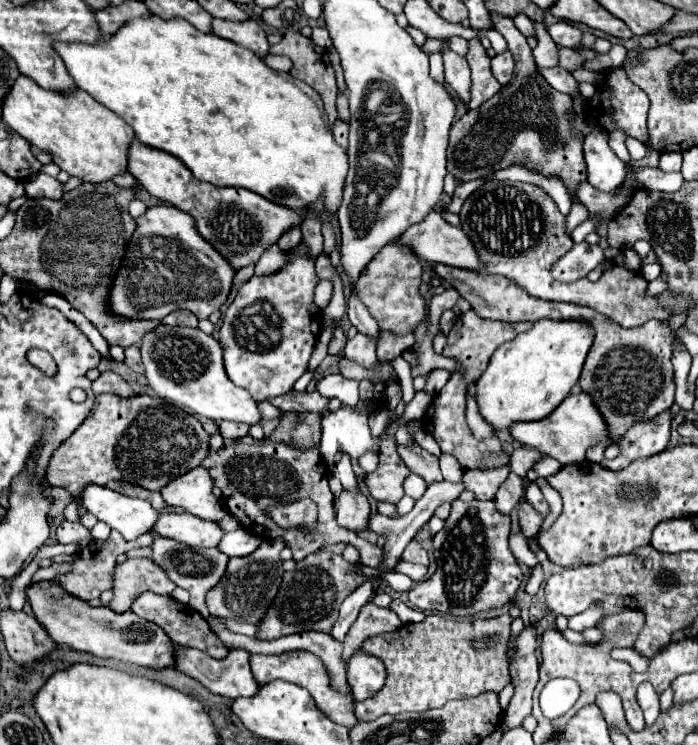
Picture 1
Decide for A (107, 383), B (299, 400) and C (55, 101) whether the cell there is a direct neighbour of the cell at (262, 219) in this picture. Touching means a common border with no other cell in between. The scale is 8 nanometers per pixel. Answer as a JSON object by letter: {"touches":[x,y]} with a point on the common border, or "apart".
{"A":"apart","B":"apart","C":{"touches":[126,154]}}

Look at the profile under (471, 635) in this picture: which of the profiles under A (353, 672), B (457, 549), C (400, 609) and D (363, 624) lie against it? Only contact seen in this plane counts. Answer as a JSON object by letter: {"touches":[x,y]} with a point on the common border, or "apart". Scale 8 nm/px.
{"A":{"touches":[385,670]},"B":{"touches":[469,618]},"C":{"touches":[414,622]},"D":{"touches":[380,633]}}

